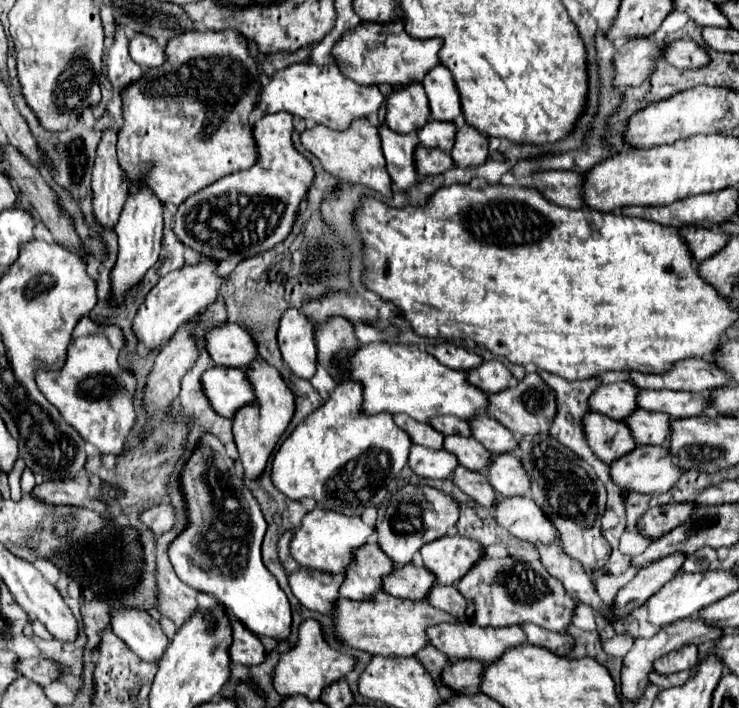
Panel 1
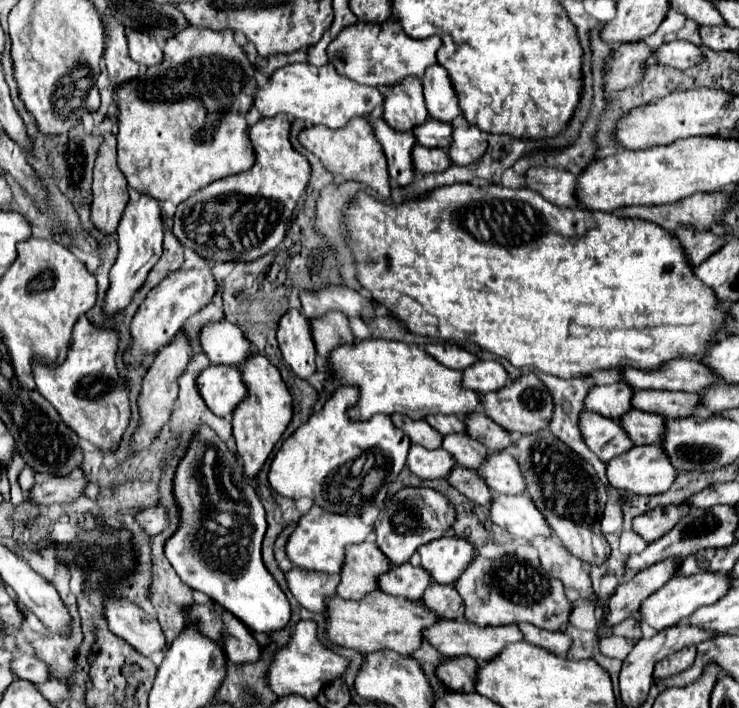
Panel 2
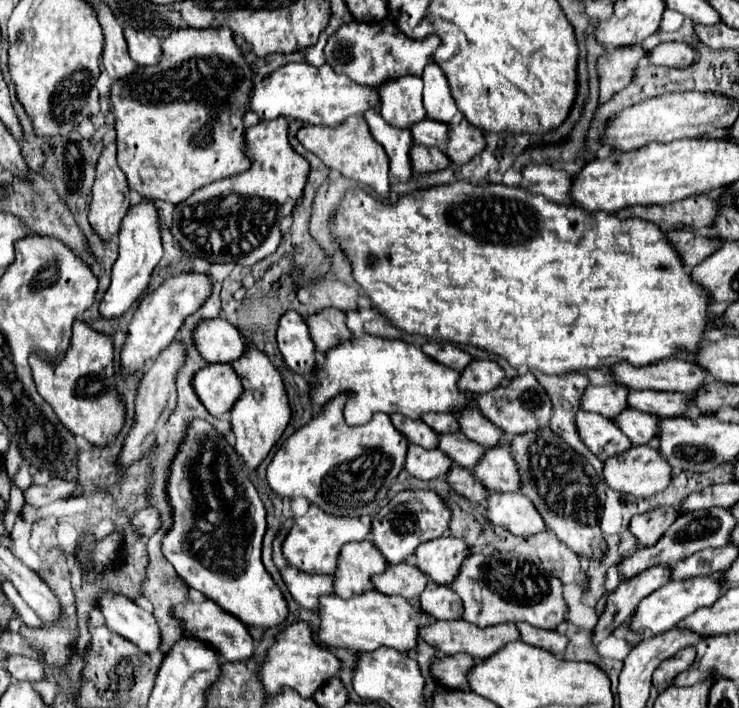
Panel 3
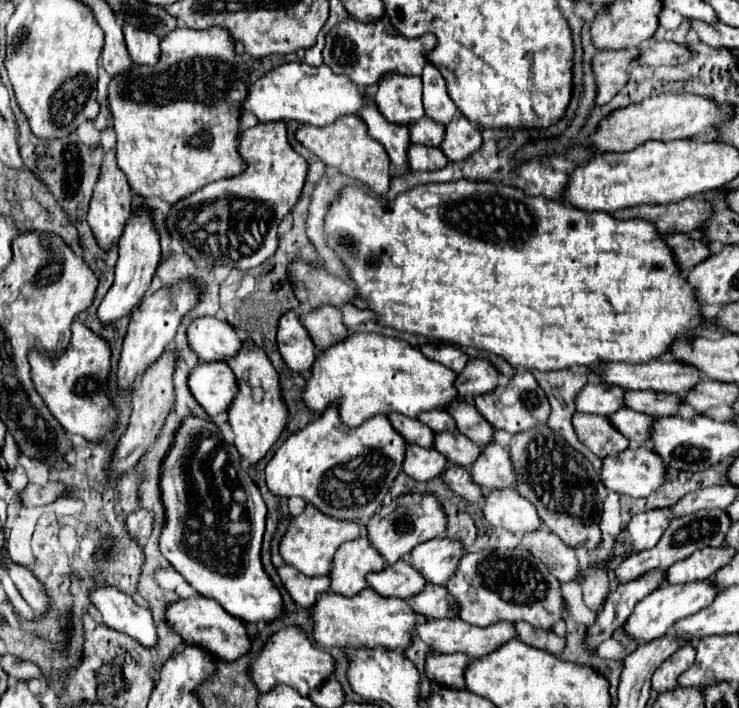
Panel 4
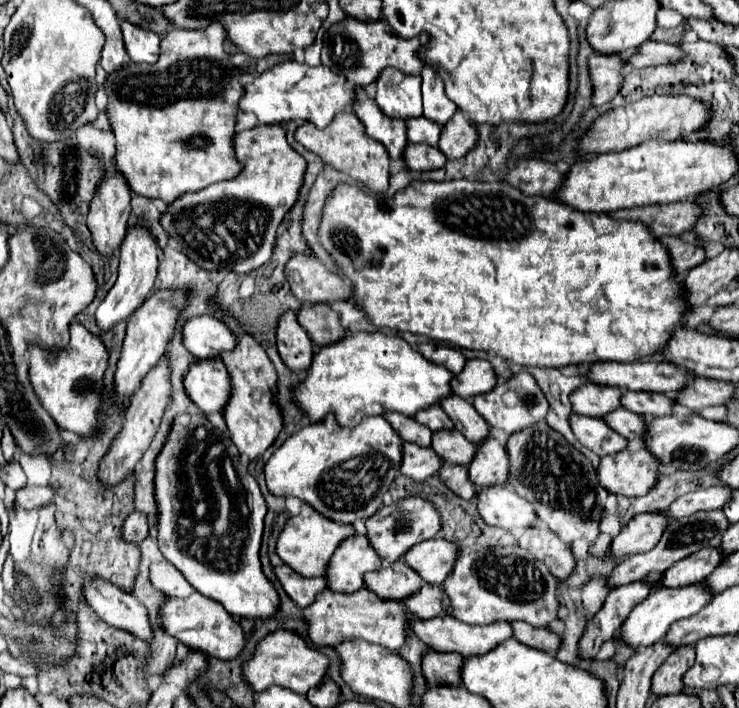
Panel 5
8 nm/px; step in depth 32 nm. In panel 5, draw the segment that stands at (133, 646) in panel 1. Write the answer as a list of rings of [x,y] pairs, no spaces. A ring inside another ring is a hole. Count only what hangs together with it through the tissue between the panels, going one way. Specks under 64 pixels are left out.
[[[92,578],[84,584],[84,598],[106,624],[138,636],[146,644],[154,640],[148,610],[132,594],[116,588],[104,578]]]

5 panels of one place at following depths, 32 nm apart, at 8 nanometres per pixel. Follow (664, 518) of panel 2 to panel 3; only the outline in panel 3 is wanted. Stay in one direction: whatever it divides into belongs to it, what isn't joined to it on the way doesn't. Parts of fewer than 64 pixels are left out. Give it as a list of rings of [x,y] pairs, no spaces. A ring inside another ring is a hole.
[[[654,508],[650,512],[638,514],[630,522],[630,532],[644,544],[652,546],[656,540],[672,526],[672,520],[682,516],[676,508]]]

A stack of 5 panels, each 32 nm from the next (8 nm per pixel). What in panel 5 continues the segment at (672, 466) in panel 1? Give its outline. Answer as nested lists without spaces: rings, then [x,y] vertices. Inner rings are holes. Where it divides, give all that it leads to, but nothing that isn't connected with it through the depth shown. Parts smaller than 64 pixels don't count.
[[[640,448],[636,452],[622,450],[618,454],[604,456],[598,468],[600,486],[618,496],[646,496],[658,476],[660,460],[652,458],[648,448]]]

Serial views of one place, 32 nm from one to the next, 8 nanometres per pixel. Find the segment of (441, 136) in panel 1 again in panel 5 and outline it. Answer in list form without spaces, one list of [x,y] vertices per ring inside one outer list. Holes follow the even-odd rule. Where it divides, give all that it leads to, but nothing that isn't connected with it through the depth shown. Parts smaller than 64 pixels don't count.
[[[420,116],[420,118],[408,120],[406,126],[408,126],[408,140],[410,142],[438,146],[440,132],[442,132],[442,126],[440,124],[432,124],[432,120]]]

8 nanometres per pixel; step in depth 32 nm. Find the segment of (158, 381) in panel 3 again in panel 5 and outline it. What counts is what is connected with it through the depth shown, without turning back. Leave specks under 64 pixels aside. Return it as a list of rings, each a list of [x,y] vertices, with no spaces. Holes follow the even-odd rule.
[[[162,358],[160,364],[156,364],[156,368],[152,368],[152,372],[148,372],[148,376],[140,382],[140,388],[130,396],[130,406],[126,412],[126,424],[124,424],[122,432],[118,434],[118,438],[112,442],[110,452],[104,456],[104,460],[100,464],[100,478],[104,484],[114,486],[134,470],[136,462],[148,450],[154,434],[158,432],[158,426],[164,418],[164,412],[166,412],[170,400],[172,400],[170,364],[166,358]]]

